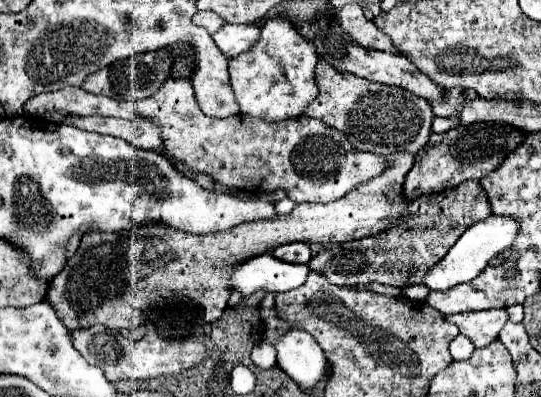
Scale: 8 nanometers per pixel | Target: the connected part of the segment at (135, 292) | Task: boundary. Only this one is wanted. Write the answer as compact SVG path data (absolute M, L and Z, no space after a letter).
M398 152L386 158L386 162L380 176L362 182L340 200L330 204L296 204L286 216L244 222L222 232L188 234L170 226L140 226L112 234L84 234L76 254L52 280L46 300L70 330L90 328L90 324L104 324L112 330L134 330L144 320L148 306L172 296L188 296L198 302L204 308L204 320L214 322L222 316L230 298L226 276L242 260L290 242L328 246L360 240L382 232L386 224L394 224L408 208L402 196L402 180L414 164L414 154Z

